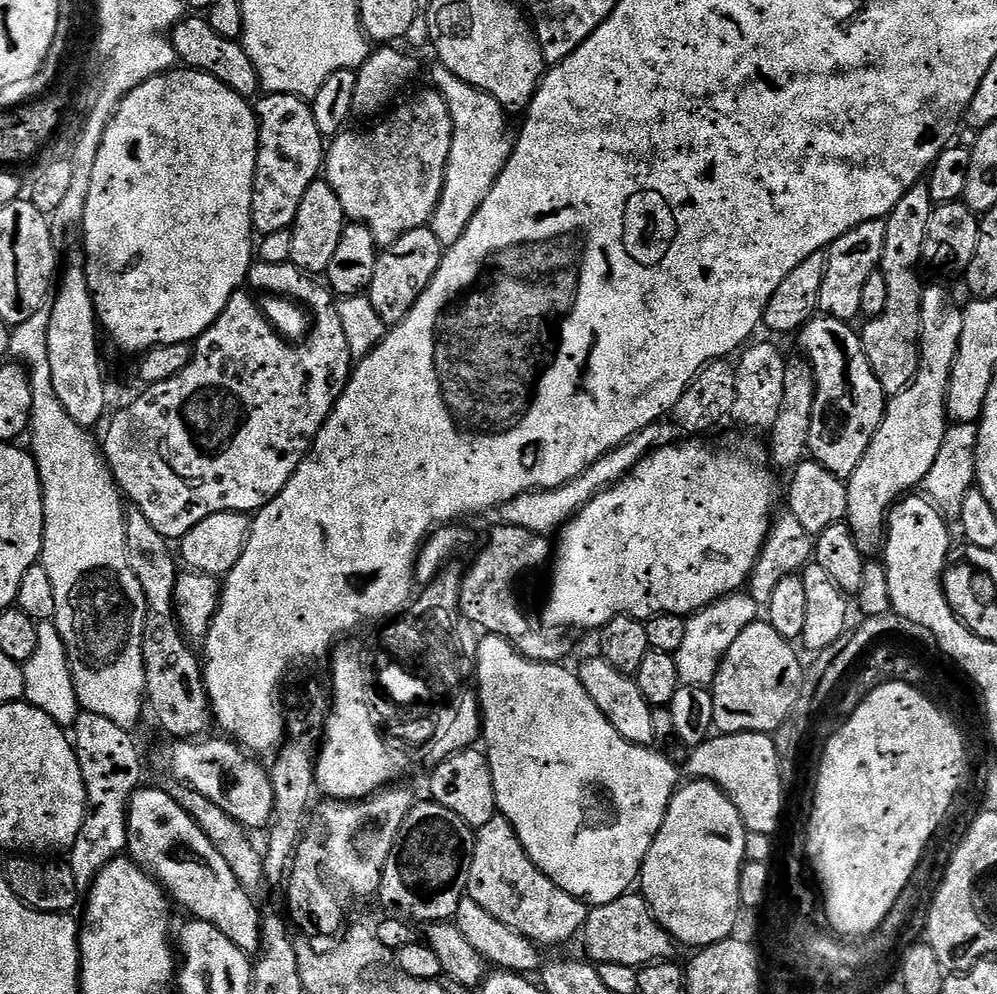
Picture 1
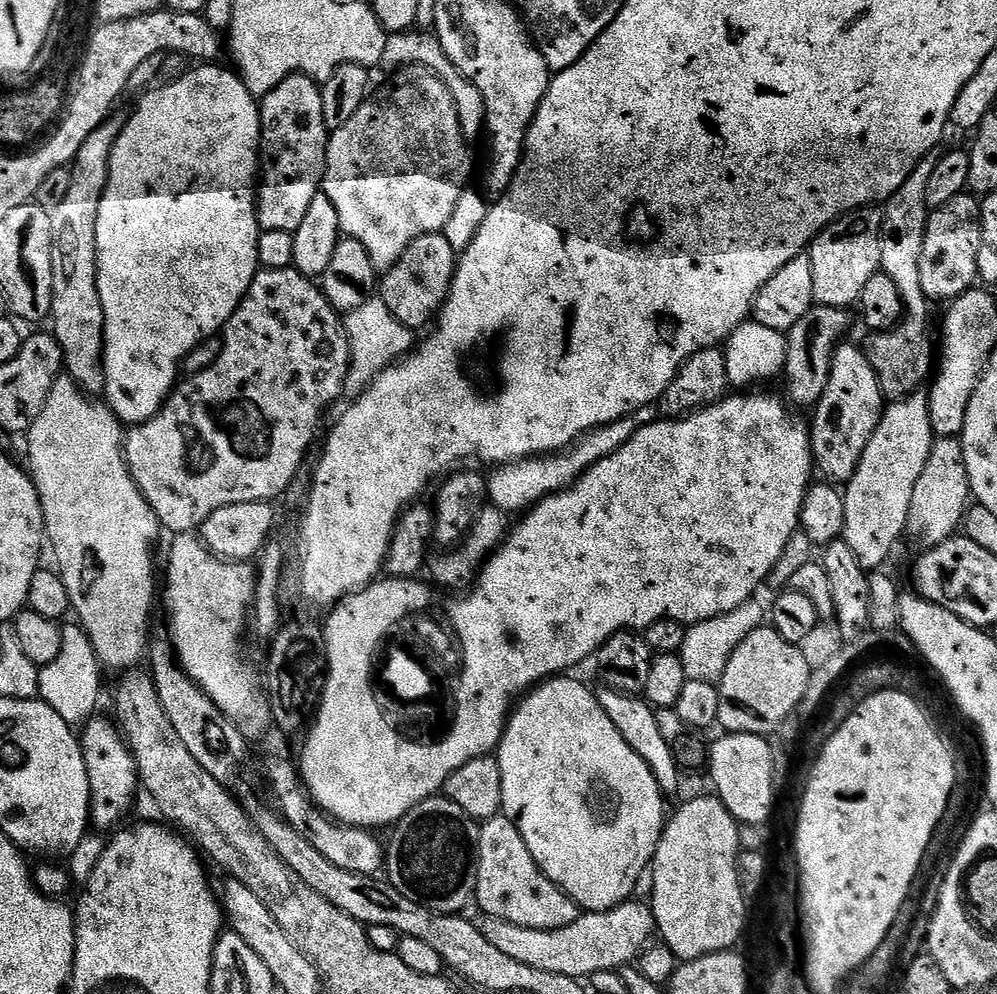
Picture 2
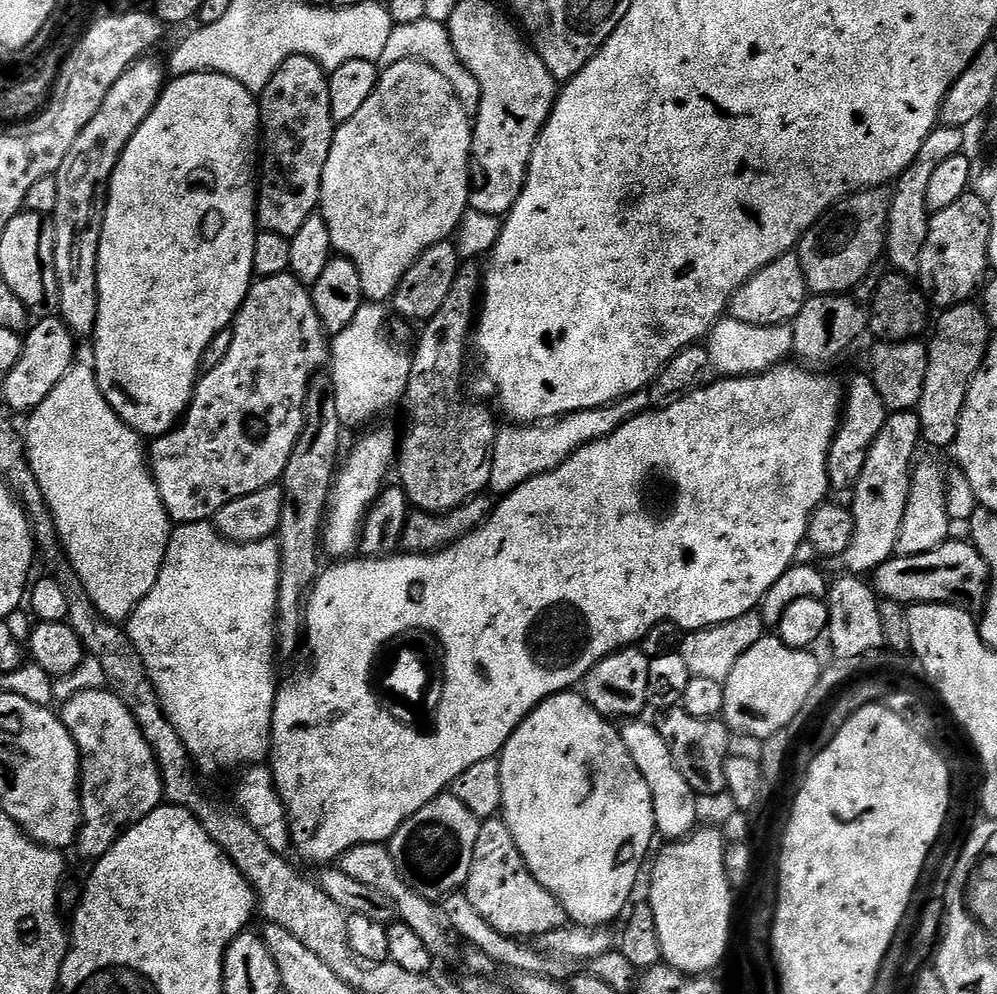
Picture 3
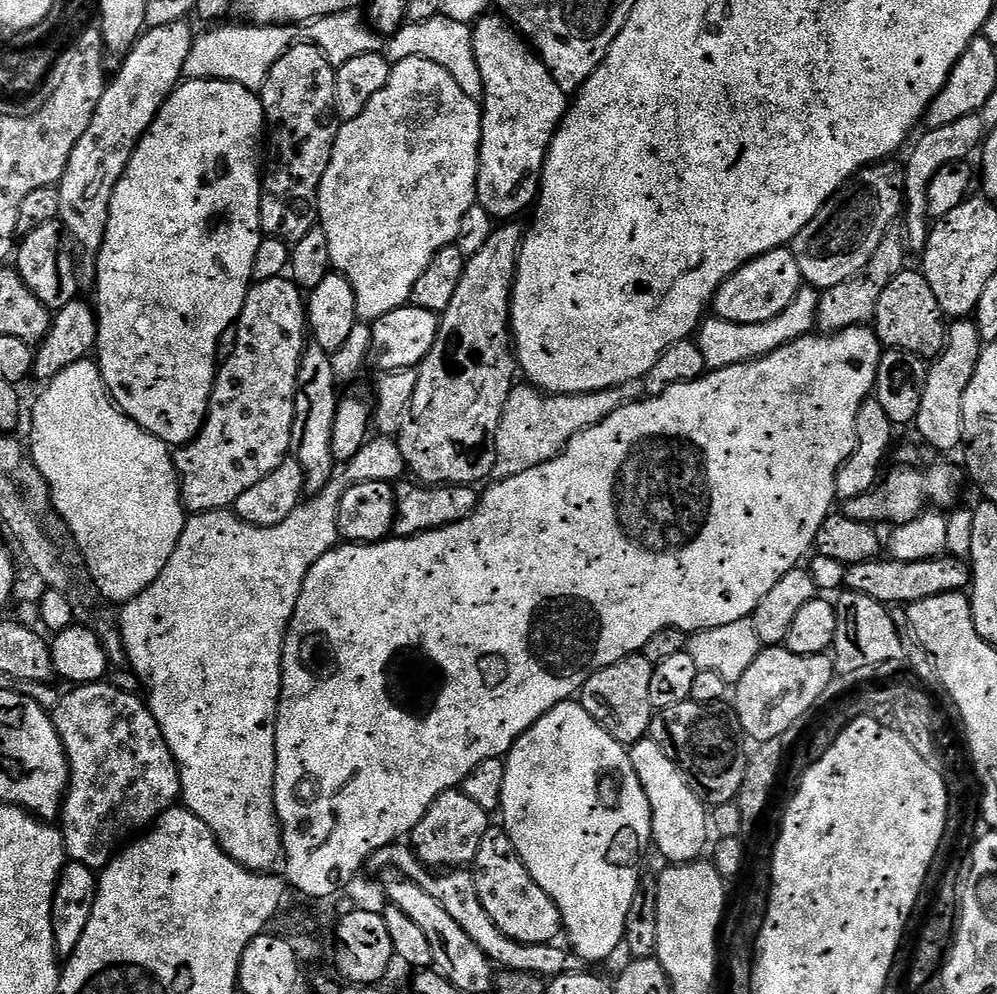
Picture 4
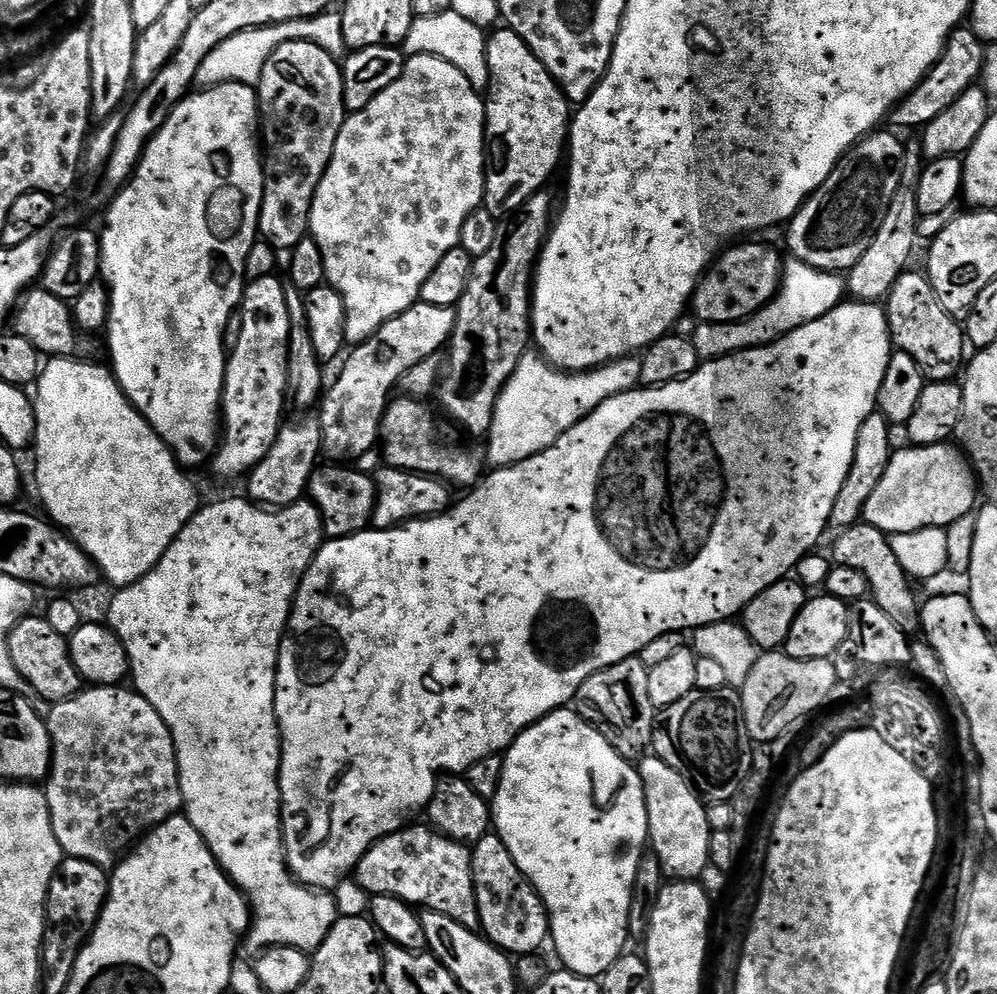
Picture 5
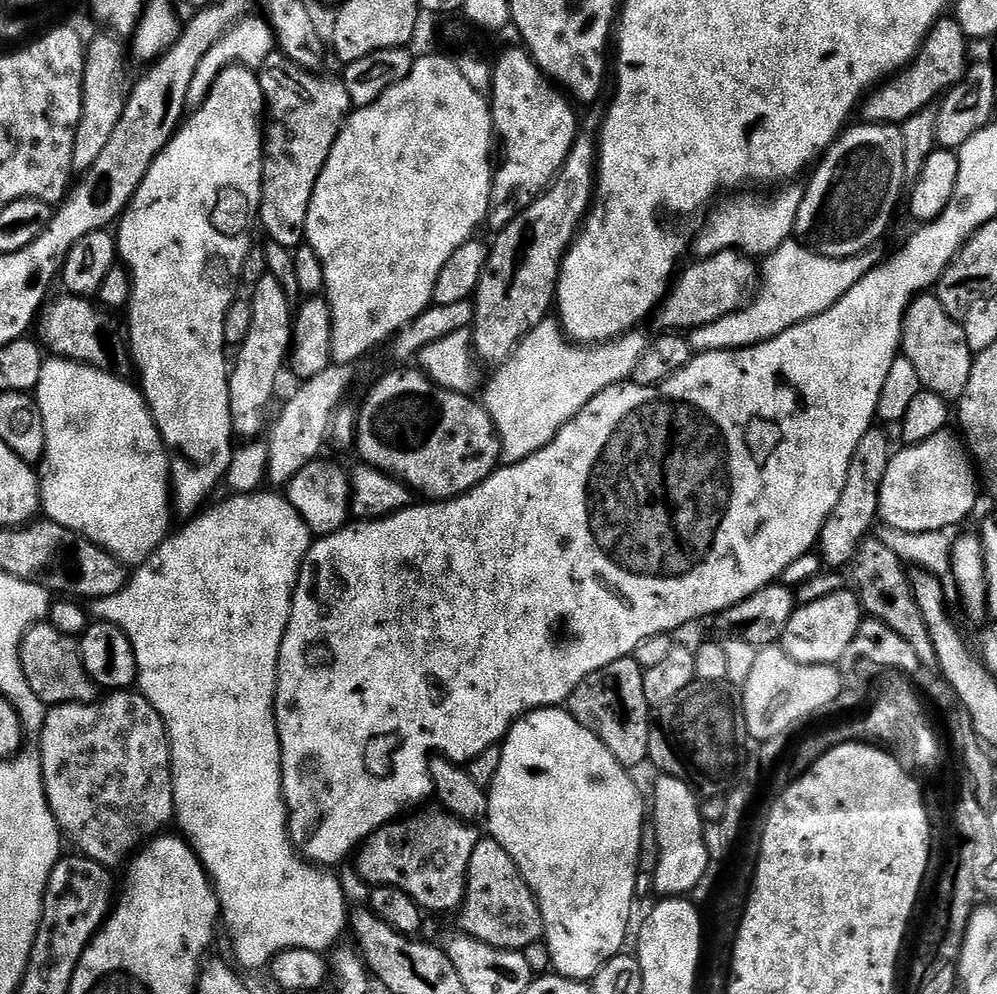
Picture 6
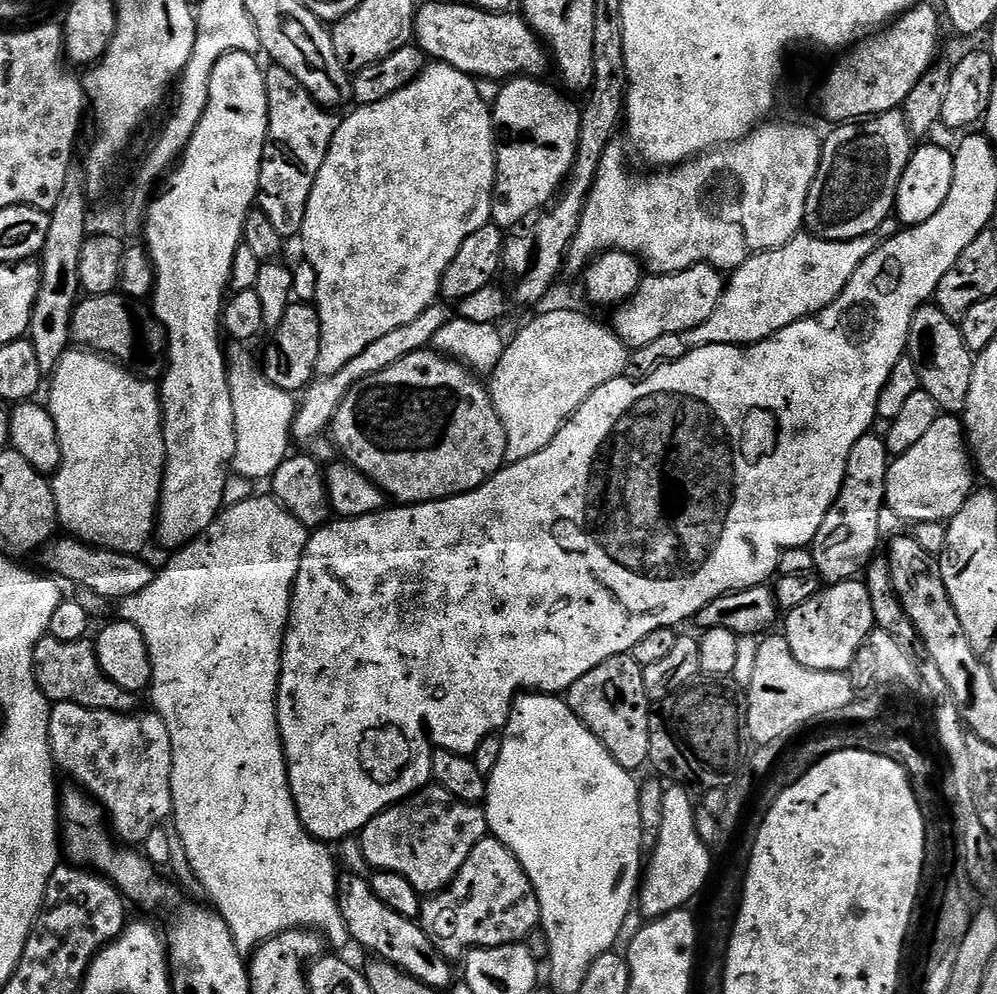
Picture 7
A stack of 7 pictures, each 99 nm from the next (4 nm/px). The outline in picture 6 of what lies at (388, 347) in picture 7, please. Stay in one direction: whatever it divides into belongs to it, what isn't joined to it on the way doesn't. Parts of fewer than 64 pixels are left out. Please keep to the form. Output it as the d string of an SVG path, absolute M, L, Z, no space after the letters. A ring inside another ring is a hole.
M333 362L329 368L322 370L322 374L314 374L314 378L303 381L299 385L300 389L285 402L284 409L277 414L273 424L271 421L266 432L269 454L266 480L269 485L287 486L295 472L302 470L302 466L306 466L323 453L320 451L324 448L324 440L326 444L329 439L332 415L347 397L344 395L356 376L356 370L353 365Z

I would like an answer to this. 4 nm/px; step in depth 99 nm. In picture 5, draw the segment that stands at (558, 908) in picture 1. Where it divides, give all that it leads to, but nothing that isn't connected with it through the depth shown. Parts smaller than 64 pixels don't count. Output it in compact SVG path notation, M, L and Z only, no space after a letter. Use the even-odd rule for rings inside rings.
M495 834L483 836L472 848L472 873L474 874L474 890L478 902L478 914L480 915L479 931L496 948L511 954L513 957L530 956L541 951L543 944L550 940L548 931L548 911L542 902L542 898L534 890L532 883L518 870L518 862L510 858L510 850L502 842L502 838Z

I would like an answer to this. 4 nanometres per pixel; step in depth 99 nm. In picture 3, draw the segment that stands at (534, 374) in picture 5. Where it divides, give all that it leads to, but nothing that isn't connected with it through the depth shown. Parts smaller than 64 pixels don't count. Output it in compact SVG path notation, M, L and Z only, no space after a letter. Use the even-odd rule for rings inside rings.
M647 395L625 396L617 404L608 404L605 408L595 408L585 412L571 412L547 426L508 426L501 427L496 434L496 445L492 451L491 491L499 494L513 492L527 480L535 476L545 476L559 468L569 458L576 455L586 444L594 440L603 440L621 428L627 420L639 416L649 407Z

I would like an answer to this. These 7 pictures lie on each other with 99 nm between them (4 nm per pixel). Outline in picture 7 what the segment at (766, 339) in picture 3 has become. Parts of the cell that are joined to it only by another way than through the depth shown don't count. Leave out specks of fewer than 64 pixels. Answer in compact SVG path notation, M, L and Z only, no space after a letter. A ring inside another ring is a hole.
M890 218L878 226L878 230L870 236L854 238L853 240L824 240L821 236L801 234L786 242L780 248L771 248L769 252L759 252L745 262L741 268L731 273L730 279L724 285L724 293L718 302L718 310L702 322L694 330L683 333L684 343L689 349L701 348L707 344L738 344L747 346L757 344L759 340L770 338L778 334L786 326L794 322L804 320L808 316L816 316L825 308L830 306L846 290L850 278L854 278L854 270L866 262L869 254L875 250L883 241L894 238L902 231L899 220Z

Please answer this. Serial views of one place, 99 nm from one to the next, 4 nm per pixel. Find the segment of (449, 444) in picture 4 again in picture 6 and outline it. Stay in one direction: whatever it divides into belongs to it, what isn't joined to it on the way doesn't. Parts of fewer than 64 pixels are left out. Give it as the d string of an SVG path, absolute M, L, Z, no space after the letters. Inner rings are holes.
M592 106L587 109L588 117L583 117L582 123L579 125L576 133L576 140L570 146L570 154L566 154L566 162L562 162L562 166L556 171L556 177L548 183L547 188L532 201L531 204L523 207L517 212L516 217L503 228L495 233L496 241L491 241L490 251L488 253L488 261L482 270L482 278L476 287L476 295L474 297L474 318L472 319L472 346L477 357L480 356L486 363L491 366L499 366L512 355L513 350L520 345L522 338L526 338L526 334L530 334L530 330L534 330L534 326L538 326L542 321L549 319L550 313L554 308L556 298L556 283L560 277L560 263L564 261L564 255L568 252L569 246L575 240L577 232L580 231L584 218L587 215L589 207L594 199L594 185L596 182L596 162L598 159L598 129L602 123L602 112L599 107Z

